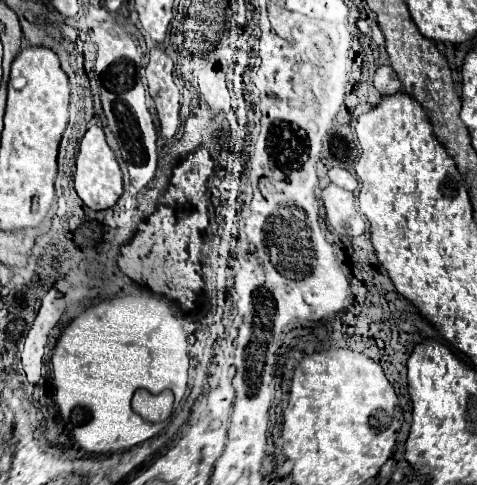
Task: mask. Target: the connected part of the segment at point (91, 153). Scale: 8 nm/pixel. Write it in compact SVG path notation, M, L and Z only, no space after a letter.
M100 126L88 128L84 138L80 140L80 152L76 158L76 174L74 174L74 188L80 200L92 210L106 210L112 208L122 196L122 172L114 158L114 152L106 144L104 132Z

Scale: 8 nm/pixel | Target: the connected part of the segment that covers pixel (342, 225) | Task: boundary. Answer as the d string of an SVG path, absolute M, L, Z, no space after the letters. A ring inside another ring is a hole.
M330 184L322 190L322 200L326 206L326 218L334 232L350 238L364 234L364 218L356 208L352 192Z

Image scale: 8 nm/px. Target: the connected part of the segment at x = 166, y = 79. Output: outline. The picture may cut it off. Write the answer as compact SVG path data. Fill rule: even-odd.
M150 50L146 80L150 88L150 96L156 102L156 112L160 118L160 128L166 138L172 138L180 126L180 108L182 93L172 78L172 60L164 54L164 50Z

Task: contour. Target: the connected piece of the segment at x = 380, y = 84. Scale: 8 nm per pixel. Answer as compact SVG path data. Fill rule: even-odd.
M380 66L374 74L374 86L376 90L382 94L382 96L388 96L388 94L398 94L402 90L402 84L396 76L396 72L390 68L390 66Z

